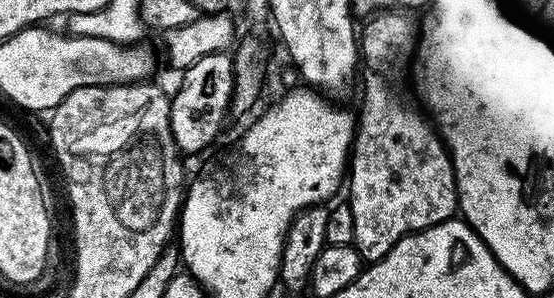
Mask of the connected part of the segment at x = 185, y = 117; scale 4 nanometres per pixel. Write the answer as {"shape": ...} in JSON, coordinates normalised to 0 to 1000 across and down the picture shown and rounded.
{"shape":[[[413,174],[384,178],[368,185],[361,211],[347,211],[327,248],[329,275],[321,285],[321,302],[307,326],[307,423],[310,426],[310,466],[321,497],[323,517],[357,513],[363,500],[372,500],[386,473],[386,456],[401,433],[401,403],[410,403],[415,359],[415,322],[422,289],[422,211]]]}

